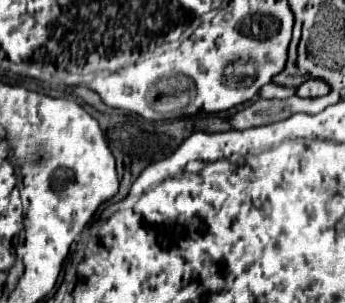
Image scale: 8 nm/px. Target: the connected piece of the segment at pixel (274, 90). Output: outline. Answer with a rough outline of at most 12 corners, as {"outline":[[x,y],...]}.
{"outline":[[268,83],[260,89],[262,99],[288,99],[296,87]]}

